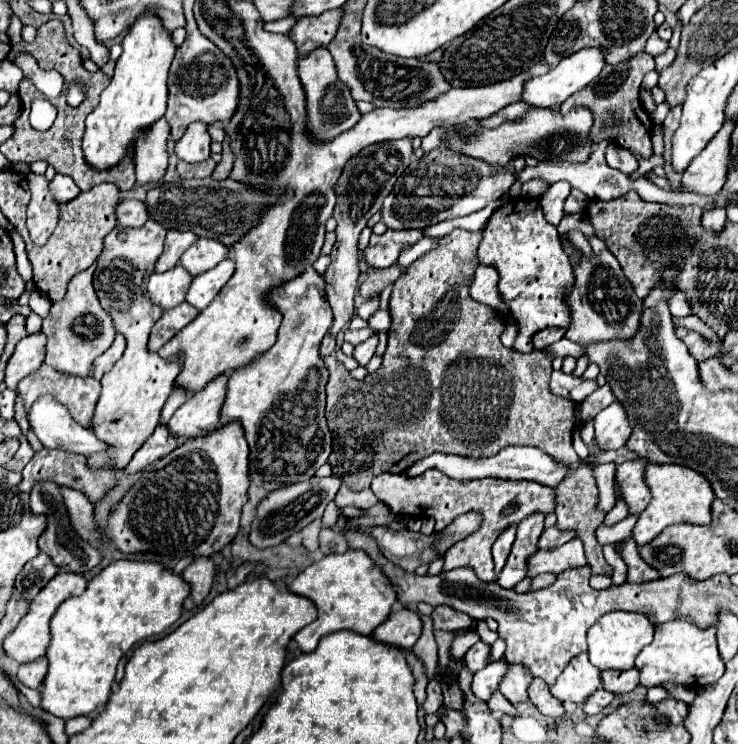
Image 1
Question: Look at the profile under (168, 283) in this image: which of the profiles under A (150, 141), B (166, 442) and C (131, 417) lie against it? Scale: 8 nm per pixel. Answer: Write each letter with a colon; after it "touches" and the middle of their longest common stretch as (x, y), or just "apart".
A: apart
B: apart
C: touches (148, 297)

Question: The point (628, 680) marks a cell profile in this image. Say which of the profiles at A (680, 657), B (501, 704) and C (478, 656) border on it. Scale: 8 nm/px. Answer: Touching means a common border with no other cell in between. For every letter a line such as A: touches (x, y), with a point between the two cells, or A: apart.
A: touches (639, 674)
B: apart
C: apart

